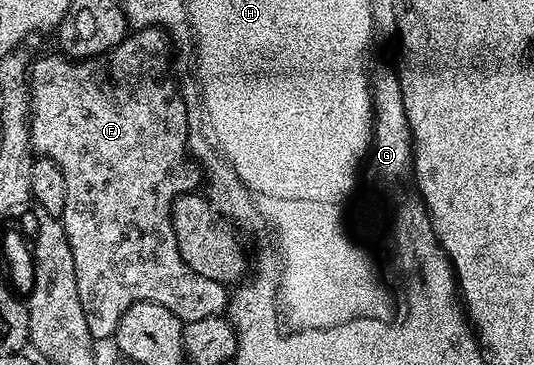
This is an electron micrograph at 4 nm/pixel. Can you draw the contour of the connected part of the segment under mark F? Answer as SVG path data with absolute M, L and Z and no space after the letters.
M147 26L145 28L135 29L133 32L127 33L126 39L119 46L113 46L108 52L97 54L95 58L83 58L75 60L67 58L61 53L53 52L54 54L46 54L43 58L35 57L30 67L28 75L28 85L30 87L30 145L35 155L51 158L56 160L56 164L60 164L60 172L64 172L64 180L68 184L68 200L64 203L64 212L61 216L62 227L68 236L68 244L72 248L72 264L76 264L76 292L80 292L80 308L84 308L84 321L88 323L88 332L95 340L113 339L116 328L120 324L120 316L124 316L124 312L128 312L128 308L132 308L132 304L137 302L151 302L152 304L160 304L164 308L168 308L168 312L172 312L178 318L182 319L183 323L191 322L192 320L204 320L204 316L222 316L228 310L228 290L223 283L216 280L208 280L204 276L200 276L196 272L192 272L192 268L188 268L188 264L184 264L184 260L180 256L180 248L176 244L176 232L172 228L172 220L170 219L170 209L175 198L179 198L181 194L189 194L195 189L197 182L203 181L204 175L197 162L190 156L188 148L188 112L185 110L185 102L182 99L182 94L179 90L179 84L175 81L176 74L172 69L172 46L168 41L168 34L163 29L158 29L157 26Z

